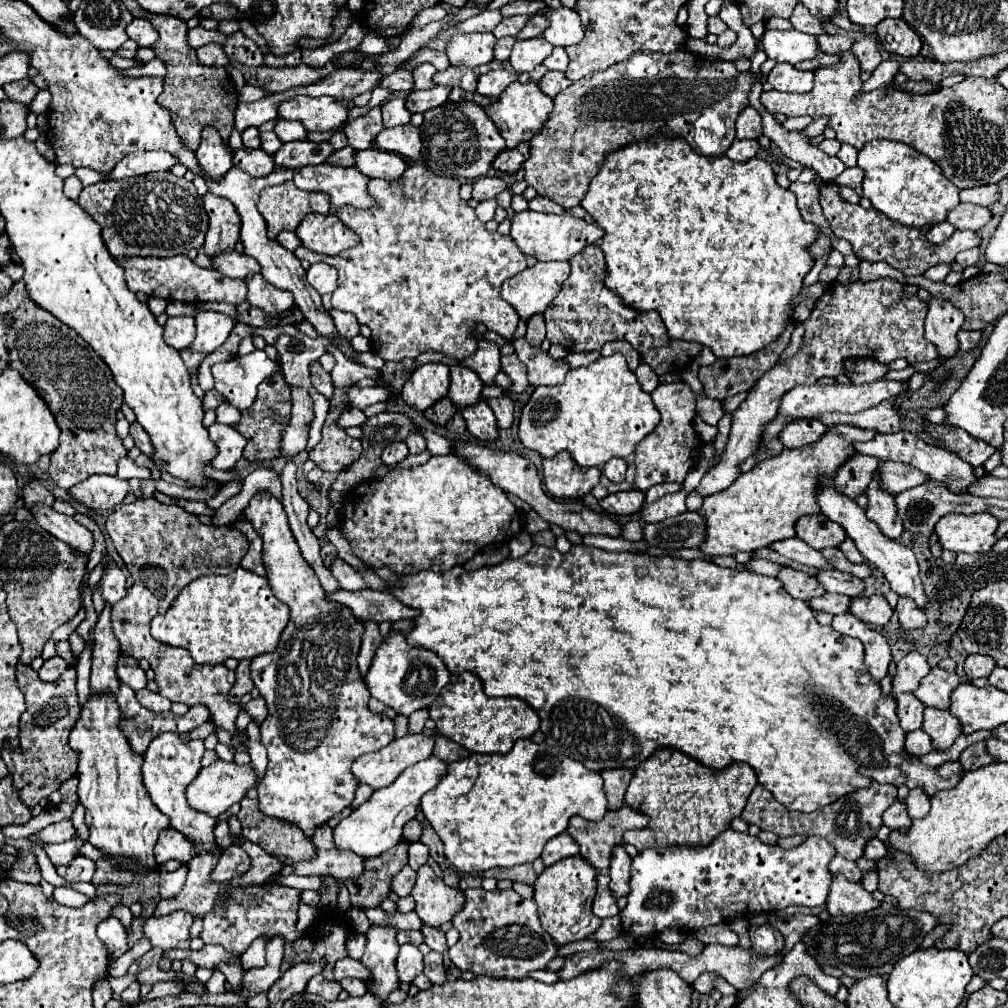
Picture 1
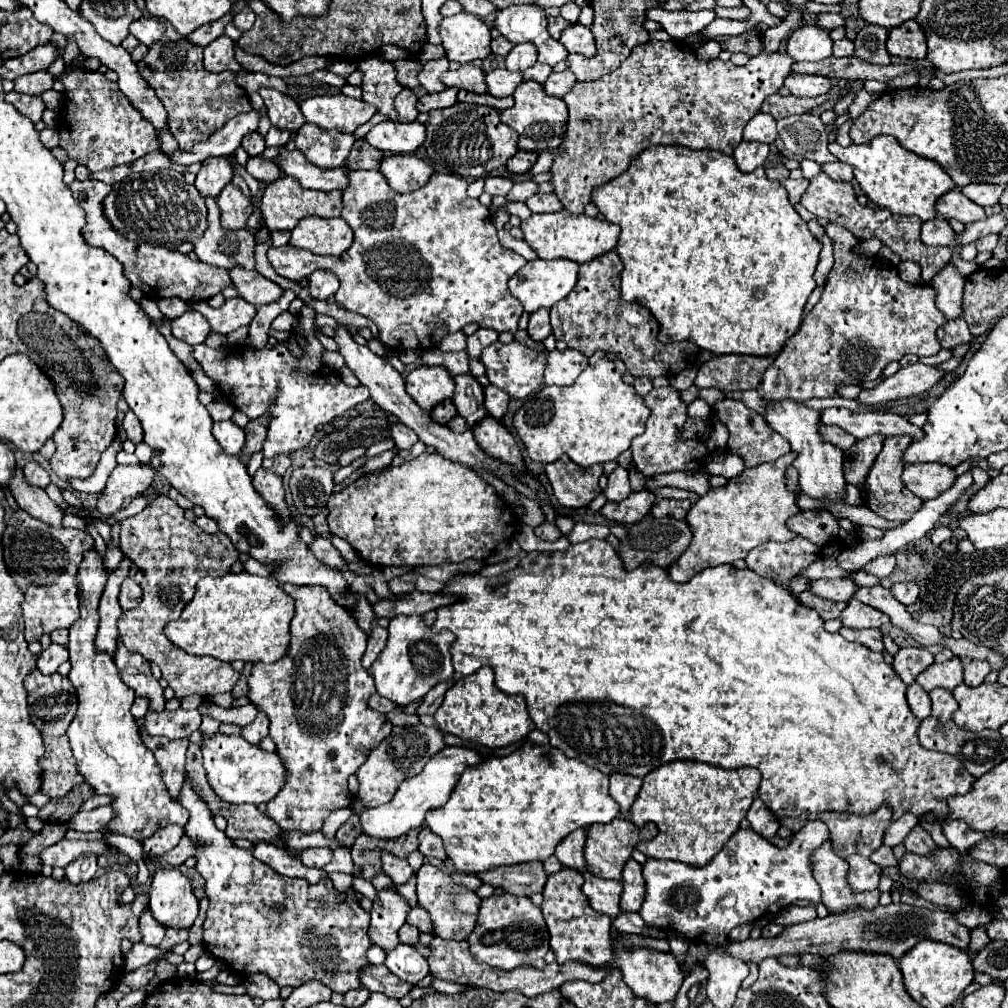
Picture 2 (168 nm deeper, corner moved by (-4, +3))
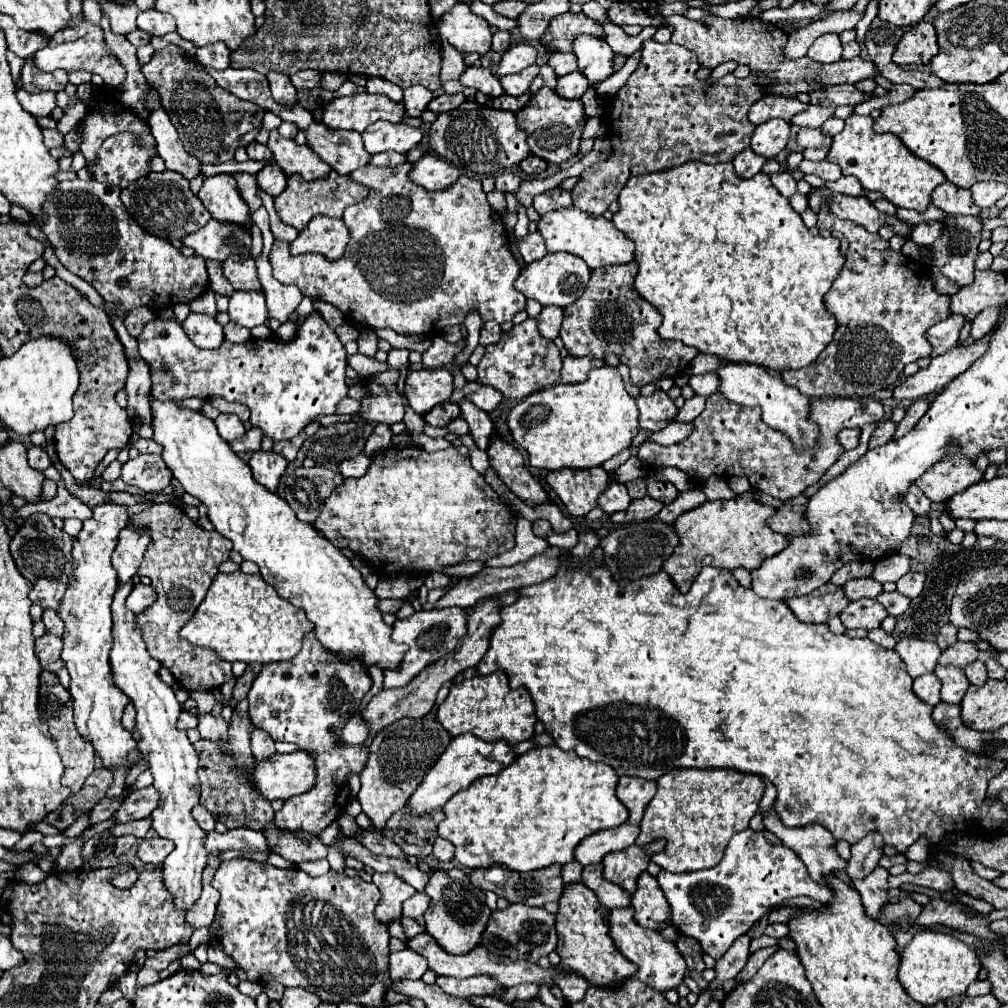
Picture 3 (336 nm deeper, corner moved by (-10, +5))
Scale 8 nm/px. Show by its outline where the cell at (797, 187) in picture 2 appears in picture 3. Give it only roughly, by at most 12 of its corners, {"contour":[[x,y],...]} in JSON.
{"contour":[[788,172],[772,174],[772,184],[782,196],[798,192],[796,180]]}

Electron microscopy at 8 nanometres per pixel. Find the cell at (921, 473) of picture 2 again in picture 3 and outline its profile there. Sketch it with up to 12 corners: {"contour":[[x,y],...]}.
{"contour":[[952,448],[916,480],[946,502],[980,480],[974,462]]}

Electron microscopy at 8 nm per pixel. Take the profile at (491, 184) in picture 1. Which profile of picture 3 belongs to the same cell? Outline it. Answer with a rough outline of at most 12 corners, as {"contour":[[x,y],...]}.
{"contour":[[512,172],[496,176],[496,190],[516,194],[520,176]]}

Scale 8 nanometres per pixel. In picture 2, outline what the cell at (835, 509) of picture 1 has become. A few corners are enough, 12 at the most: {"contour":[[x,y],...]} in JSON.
{"contour":[[768,402],[766,424],[784,436],[812,498],[842,500],[844,454],[820,436],[820,412]]}

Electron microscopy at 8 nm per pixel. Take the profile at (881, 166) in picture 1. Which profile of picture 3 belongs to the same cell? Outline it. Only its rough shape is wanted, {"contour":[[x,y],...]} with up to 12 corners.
{"contour":[[848,116],[828,158],[894,206],[924,212],[946,182],[870,116]]}

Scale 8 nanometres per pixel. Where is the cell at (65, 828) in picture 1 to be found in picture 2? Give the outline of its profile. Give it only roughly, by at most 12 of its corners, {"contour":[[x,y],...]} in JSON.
{"contour":[[108,806],[78,812],[68,822],[72,830],[94,832],[114,820]]}

